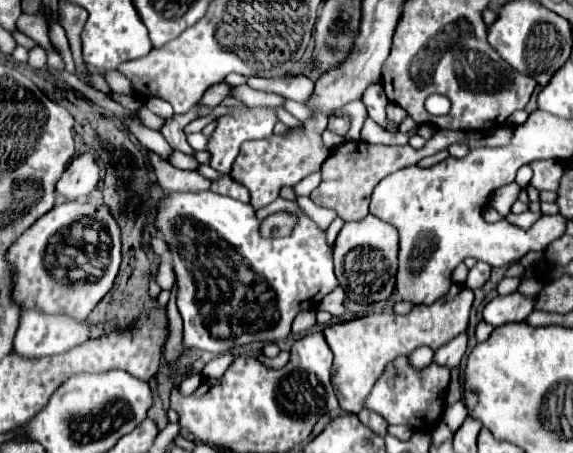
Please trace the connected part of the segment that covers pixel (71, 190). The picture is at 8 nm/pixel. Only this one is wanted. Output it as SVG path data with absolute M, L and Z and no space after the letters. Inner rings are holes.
M80 154L70 162L66 172L56 182L56 192L66 200L88 196L100 180L100 168L92 154Z

